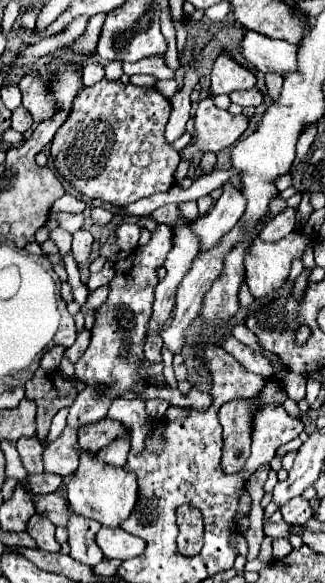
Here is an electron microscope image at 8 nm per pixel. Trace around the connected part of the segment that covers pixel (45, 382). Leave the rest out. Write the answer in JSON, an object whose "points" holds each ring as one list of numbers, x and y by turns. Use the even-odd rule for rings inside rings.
{"points":[[38,368,34,378,26,384,26,396,36,402,36,436,40,440,46,438,50,422,54,414,66,406,70,406,76,398,72,386,68,386,62,378,60,370,44,370]]}

